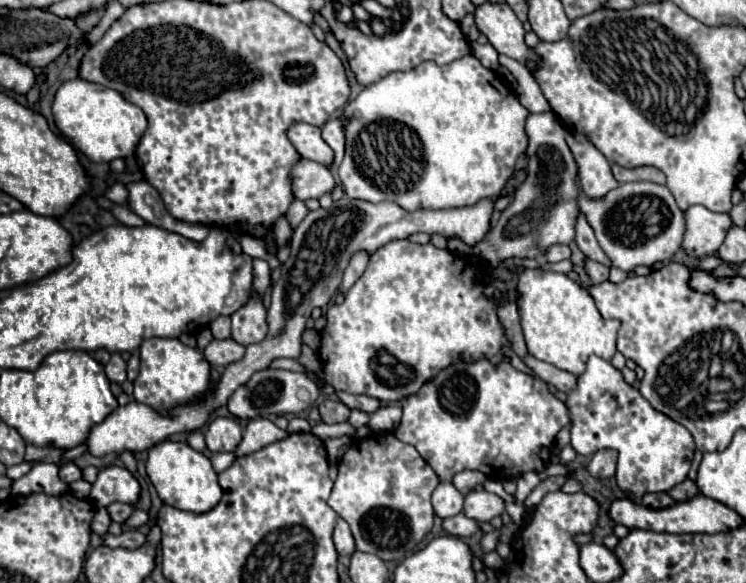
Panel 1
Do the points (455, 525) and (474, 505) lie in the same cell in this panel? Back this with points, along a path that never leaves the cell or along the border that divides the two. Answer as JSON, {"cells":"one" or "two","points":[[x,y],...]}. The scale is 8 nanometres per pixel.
{"cells":"two","points":[[463,512],[467,517],[471,517],[471,519],[478,521],[480,524]]}

